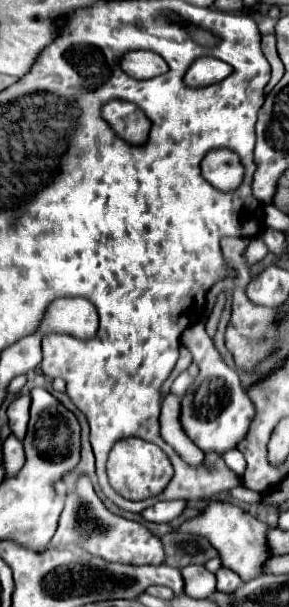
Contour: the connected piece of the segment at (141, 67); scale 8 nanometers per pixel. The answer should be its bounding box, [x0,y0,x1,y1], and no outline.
[120,50,168,80]

